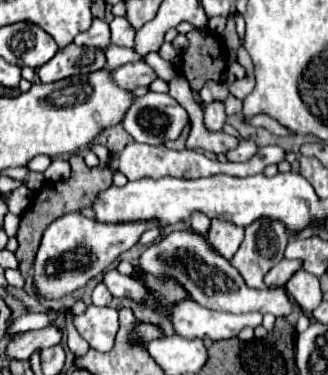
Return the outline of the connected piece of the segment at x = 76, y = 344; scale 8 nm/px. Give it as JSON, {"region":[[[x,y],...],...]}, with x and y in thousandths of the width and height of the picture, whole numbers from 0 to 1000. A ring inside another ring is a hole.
{"region":[[[207,832],[207,869],[201,869],[201,901],[207,901],[207,928],[220,933],[220,944],[226,949],[256,949],[262,939],[268,939],[268,912],[238,891],[238,880],[226,875],[226,864],[220,864],[220,848],[226,848],[226,837],[220,832]]]}

